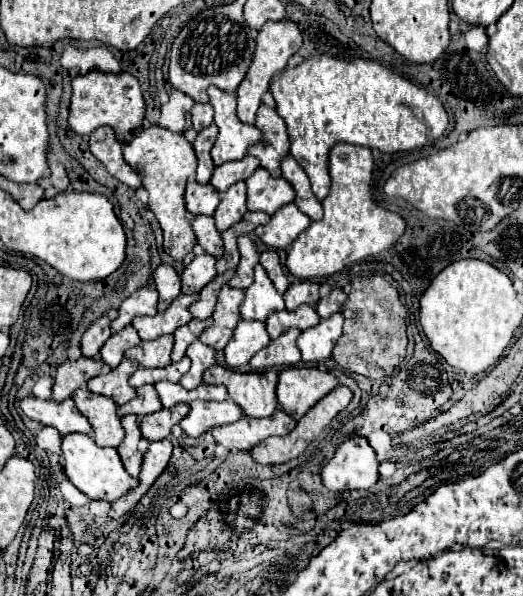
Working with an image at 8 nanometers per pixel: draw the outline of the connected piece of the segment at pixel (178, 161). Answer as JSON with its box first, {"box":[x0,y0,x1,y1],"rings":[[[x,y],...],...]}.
{"box":[123,126,197,262],"rings":[[[149,126],[135,132],[133,140],[125,144],[123,158],[143,180],[143,188],[149,194],[147,208],[155,214],[163,230],[163,250],[169,256],[173,256],[177,262],[181,262],[183,256],[191,252],[193,246],[197,244],[183,198],[187,176],[193,176],[197,168],[197,156],[193,152],[193,146],[185,140],[183,134],[175,134],[161,126]]]}

